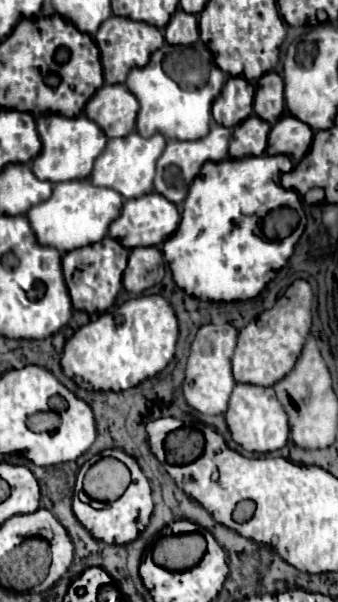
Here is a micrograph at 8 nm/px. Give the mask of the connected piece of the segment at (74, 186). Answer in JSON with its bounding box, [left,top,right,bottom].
[28,180,124,254]

